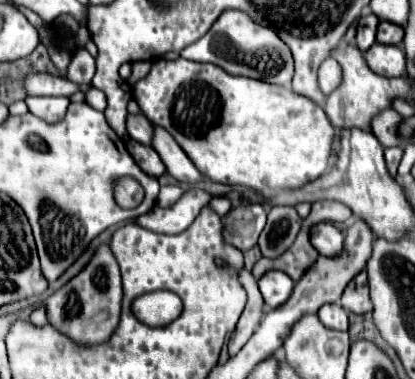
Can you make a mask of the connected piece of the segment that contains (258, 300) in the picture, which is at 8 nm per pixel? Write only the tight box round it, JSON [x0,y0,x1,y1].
[239,270,263,342]

